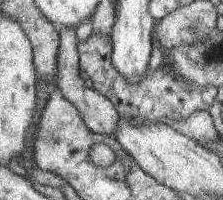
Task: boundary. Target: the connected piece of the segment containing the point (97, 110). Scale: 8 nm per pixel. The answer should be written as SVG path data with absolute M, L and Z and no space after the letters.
M63 27L60 31L61 49L59 49L59 79L56 88L58 88L65 99L69 99L81 113L81 117L85 120L85 125L99 135L107 135L107 137L117 137L119 131L119 123L122 120L117 107L111 103L107 97L103 96L94 88L89 89L85 85L83 71L80 70L80 52L77 43L77 29L75 27Z

